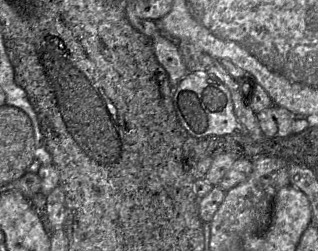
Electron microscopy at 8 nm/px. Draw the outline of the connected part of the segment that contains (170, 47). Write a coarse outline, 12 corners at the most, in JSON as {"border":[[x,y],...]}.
{"border":[[163,33],[151,39],[156,59],[174,89],[189,71],[176,41]]}

